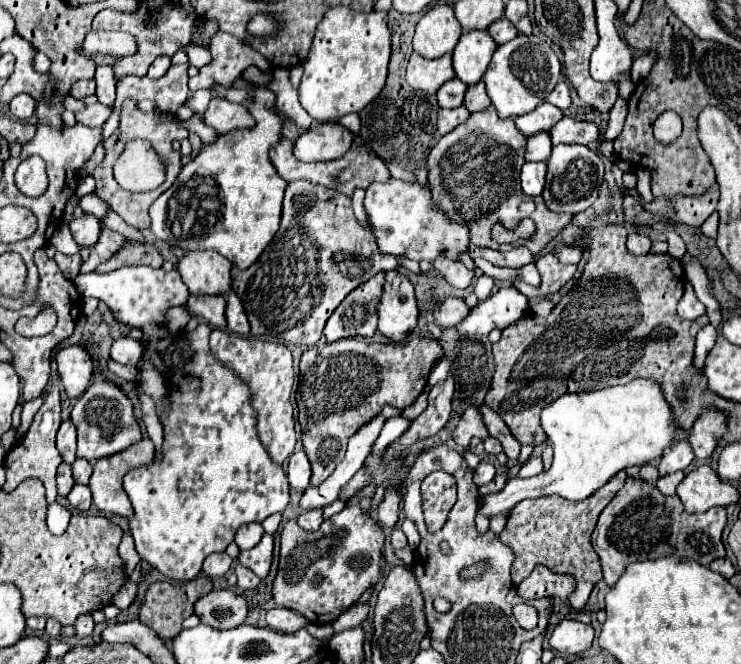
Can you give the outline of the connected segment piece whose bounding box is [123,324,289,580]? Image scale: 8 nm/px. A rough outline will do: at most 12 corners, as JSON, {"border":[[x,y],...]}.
{"border":[[191,334],[161,462],[123,478],[143,560],[193,580],[289,482]]}

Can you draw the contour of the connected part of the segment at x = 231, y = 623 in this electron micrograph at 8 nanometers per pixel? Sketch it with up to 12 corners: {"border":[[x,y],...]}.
{"border":[[211,590],[195,614],[215,630],[237,628],[247,602],[231,590]]}

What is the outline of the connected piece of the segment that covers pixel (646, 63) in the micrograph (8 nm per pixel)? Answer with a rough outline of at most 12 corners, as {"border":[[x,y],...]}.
{"border":[[655,52],[635,58],[631,69],[633,82],[649,75],[655,62]]}

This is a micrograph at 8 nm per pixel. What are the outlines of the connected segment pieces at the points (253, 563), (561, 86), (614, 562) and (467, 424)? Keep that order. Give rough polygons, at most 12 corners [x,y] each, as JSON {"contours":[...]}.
{"contours":[[[273,536],[241,550],[239,562],[265,578],[271,568]],[[559,82],[547,100],[561,110],[571,106],[569,86]],[[629,478],[601,512],[593,548],[611,588],[639,560],[725,556],[725,508]],[[469,406],[455,432],[455,442],[467,448],[471,438],[485,440],[481,410]]]}

